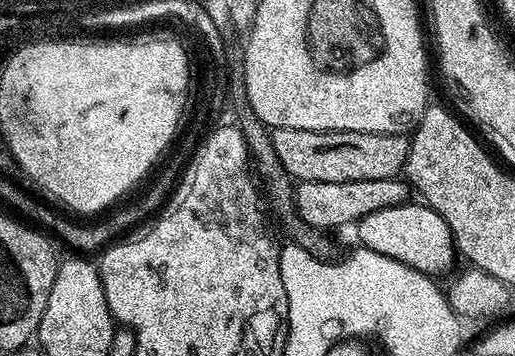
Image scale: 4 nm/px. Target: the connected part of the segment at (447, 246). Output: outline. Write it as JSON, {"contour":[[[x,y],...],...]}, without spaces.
{"contour":[[[407,202],[400,206],[388,206],[384,210],[376,210],[359,220],[356,231],[361,247],[372,250],[376,254],[384,254],[404,266],[424,272],[431,278],[438,278],[456,261],[454,239],[448,230],[448,222],[436,210],[426,207],[425,203]]]}

